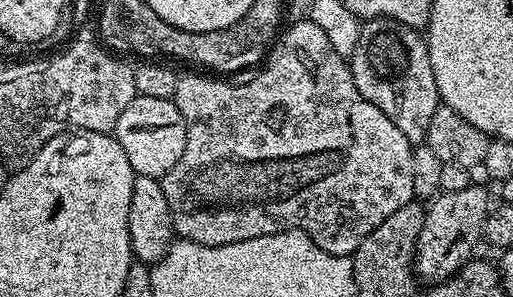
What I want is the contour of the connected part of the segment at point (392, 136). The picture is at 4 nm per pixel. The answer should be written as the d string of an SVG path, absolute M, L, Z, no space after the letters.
M294 21L288 27L278 32L263 64L256 70L258 73L250 81L232 85L229 82L232 80L202 75L197 71L189 71L186 77L185 74L178 76L175 95L171 99L177 104L185 120L187 143L183 147L183 155L179 155L179 163L175 163L175 167L171 167L171 171L160 178L163 195L167 195L167 207L171 207L173 232L178 238L200 245L226 245L239 243L243 239L281 233L284 229L297 229L300 233L306 233L323 251L347 257L356 251L363 239L367 239L367 235L371 235L371 231L375 231L375 227L379 227L379 223L383 223L383 219L387 219L387 215L399 211L399 207L414 200L411 183L414 146L407 135L403 135L403 131L399 131L399 127L395 127L395 123L391 123L391 119L387 119L387 115L383 115L383 111L379 111L375 103L359 95L359 87L355 87L348 60L341 57L335 47L331 47L327 34L314 21Z

